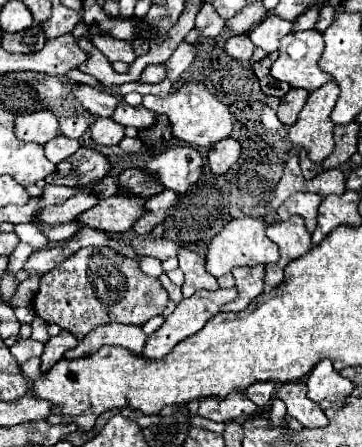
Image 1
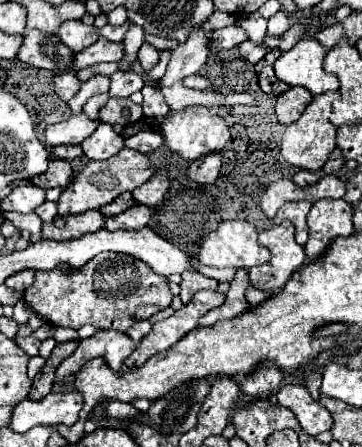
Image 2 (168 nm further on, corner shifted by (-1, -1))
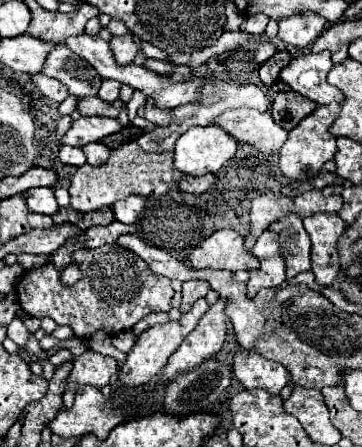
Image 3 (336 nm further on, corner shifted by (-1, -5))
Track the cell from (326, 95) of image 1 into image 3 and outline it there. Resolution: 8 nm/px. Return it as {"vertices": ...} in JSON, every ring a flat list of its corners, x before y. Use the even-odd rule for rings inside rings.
{"vertices":[[331,102,325,106,317,106,315,112,311,112,309,116,305,116,291,132,287,142,283,144,281,152,279,152,279,168,287,178,293,180,305,180,305,178,313,178,315,174,319,174,321,166,331,160,337,152,335,146,335,136,329,132,331,122,335,122,335,118,339,116,341,104,339,102]]}

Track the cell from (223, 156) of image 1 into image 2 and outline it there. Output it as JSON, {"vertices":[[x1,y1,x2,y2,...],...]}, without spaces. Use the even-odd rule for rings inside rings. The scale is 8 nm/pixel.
{"vertices":[[215,152,191,162,187,168,187,178,199,184,213,184,219,176,219,170,221,170,221,154]]}

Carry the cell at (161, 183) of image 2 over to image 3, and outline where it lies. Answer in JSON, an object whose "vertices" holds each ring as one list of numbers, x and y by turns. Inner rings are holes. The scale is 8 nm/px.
{"vertices":[[129,196,125,200,115,202,111,206,115,212,115,220,125,222,125,224,135,224,139,212,145,208,145,202,147,202,147,198,143,198,143,196]]}

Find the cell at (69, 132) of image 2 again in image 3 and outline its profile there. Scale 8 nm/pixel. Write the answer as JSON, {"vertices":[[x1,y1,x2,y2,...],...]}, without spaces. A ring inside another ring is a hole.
{"vertices":[[81,116,69,128,69,132,61,138,61,144,83,148,85,144,99,142,101,138,115,134,121,130,119,120,113,118,99,118,99,116]]}

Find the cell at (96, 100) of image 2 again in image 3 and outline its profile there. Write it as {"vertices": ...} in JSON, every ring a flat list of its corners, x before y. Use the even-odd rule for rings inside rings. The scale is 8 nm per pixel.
{"vertices":[[103,80,97,96,99,96,101,100,105,100,105,102,113,102,113,100,119,98,119,86,121,86,121,84,115,82,115,80]]}

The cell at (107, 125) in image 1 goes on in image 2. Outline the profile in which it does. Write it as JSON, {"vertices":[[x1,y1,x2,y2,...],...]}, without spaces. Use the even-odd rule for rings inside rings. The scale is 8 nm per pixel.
{"vertices":[[101,124,89,138,83,140,81,148,89,160,107,160,123,148,123,138,111,124]]}

